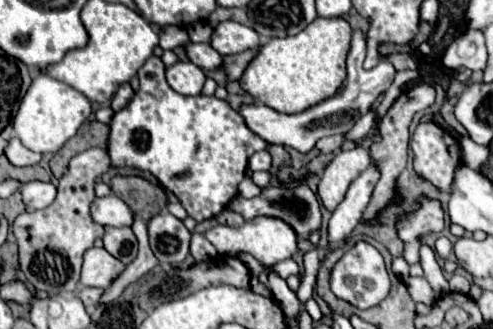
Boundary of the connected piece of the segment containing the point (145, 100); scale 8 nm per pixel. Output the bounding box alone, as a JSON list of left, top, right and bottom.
[108,57,268,223]

